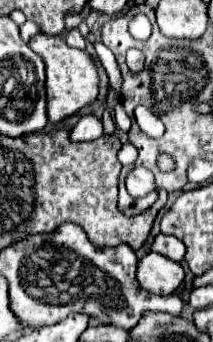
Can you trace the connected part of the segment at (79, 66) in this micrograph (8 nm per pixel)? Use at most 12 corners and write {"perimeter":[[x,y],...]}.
{"perimeter":[[63,35],[29,47],[47,67],[47,117],[59,123],[99,95],[95,59]]}

